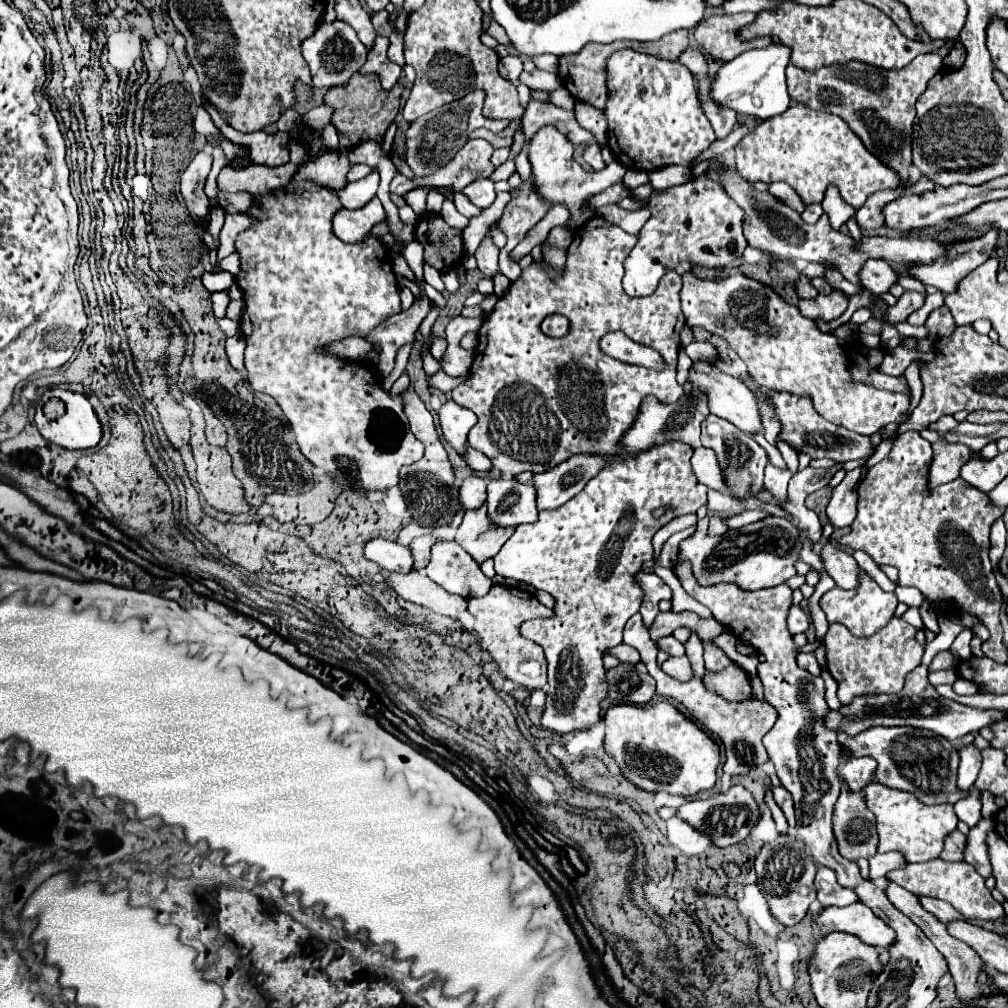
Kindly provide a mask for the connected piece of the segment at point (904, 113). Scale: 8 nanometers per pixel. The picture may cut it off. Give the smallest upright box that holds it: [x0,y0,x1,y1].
[787,53,941,229]

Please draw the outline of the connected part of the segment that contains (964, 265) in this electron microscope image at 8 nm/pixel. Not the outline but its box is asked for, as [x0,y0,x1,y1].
[907,229,999,293]

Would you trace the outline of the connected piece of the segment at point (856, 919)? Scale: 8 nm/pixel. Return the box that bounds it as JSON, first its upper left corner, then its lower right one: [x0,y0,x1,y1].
[819,903,895,947]

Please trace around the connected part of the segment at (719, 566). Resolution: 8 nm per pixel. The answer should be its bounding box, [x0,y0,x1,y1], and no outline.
[679,517,801,591]

